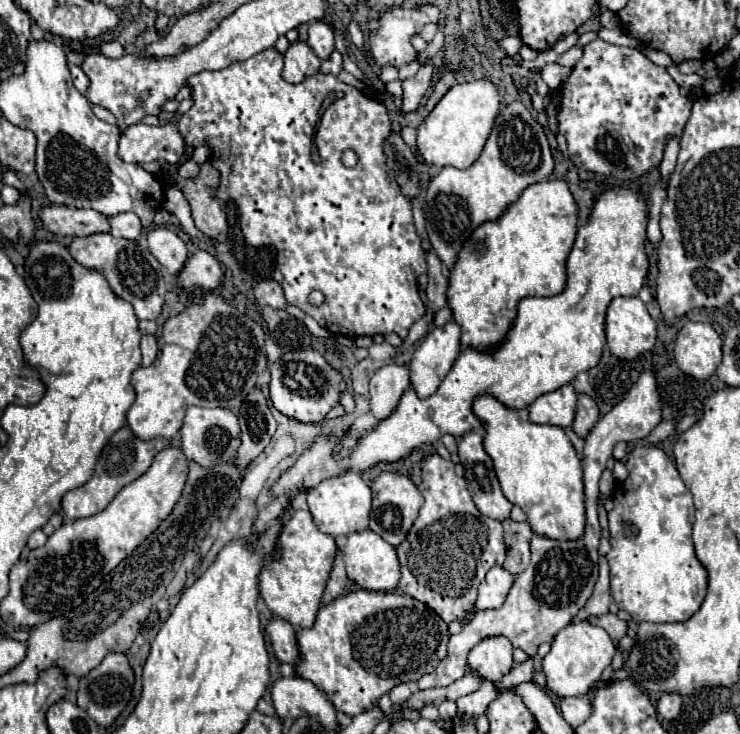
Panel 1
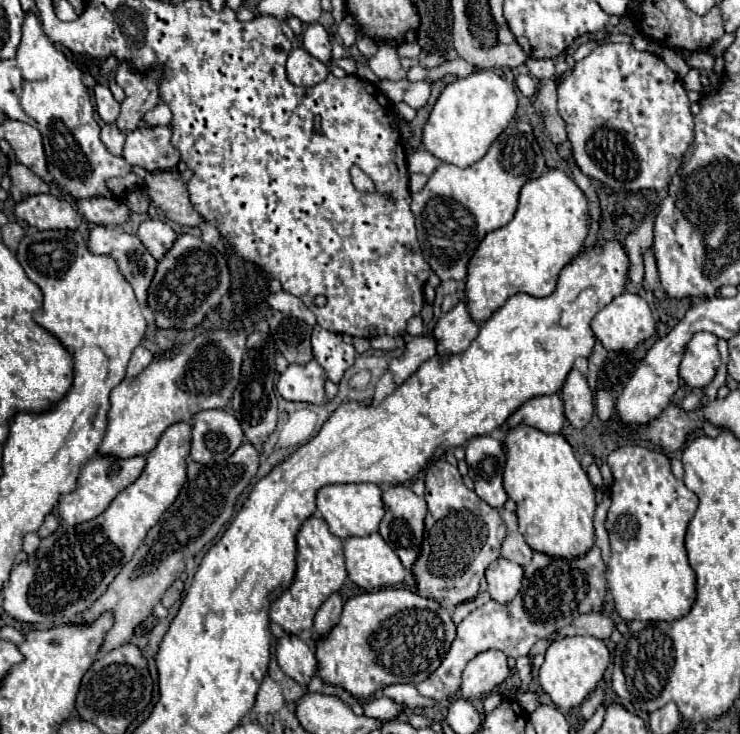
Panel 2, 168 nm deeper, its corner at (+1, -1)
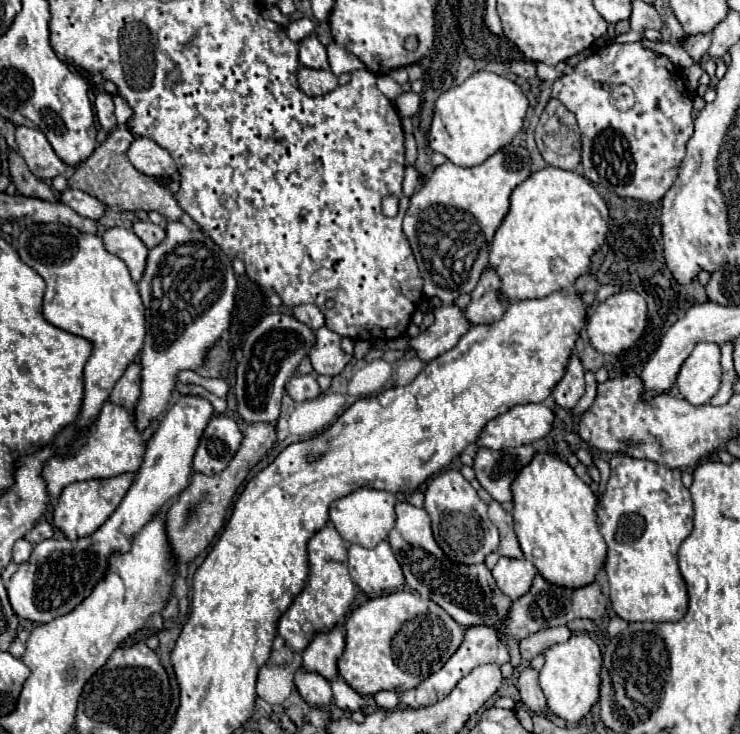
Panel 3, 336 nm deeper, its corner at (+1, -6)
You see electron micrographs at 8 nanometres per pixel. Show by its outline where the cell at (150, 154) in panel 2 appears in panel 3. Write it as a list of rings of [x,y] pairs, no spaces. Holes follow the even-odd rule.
[[[135,138],[131,142],[131,148],[127,152],[129,162],[143,174],[153,176],[153,178],[169,178],[175,174],[177,166],[171,154],[161,148],[157,142],[151,138]]]

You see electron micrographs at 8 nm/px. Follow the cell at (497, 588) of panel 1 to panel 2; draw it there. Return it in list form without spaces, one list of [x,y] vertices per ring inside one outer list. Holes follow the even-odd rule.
[[[499,557],[495,563],[487,567],[485,577],[487,577],[491,599],[495,599],[497,603],[509,603],[521,587],[523,569],[517,563]]]

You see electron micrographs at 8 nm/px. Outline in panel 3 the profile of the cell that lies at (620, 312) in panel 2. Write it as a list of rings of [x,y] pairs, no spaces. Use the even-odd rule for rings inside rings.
[[[633,290],[617,292],[609,296],[605,302],[597,304],[589,316],[587,316],[587,334],[591,340],[591,346],[601,354],[619,354],[623,350],[629,350],[643,334],[647,324],[647,302],[641,294]]]

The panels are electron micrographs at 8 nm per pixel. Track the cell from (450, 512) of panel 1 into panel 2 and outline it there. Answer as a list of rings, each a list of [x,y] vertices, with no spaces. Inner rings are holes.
[[[435,461],[429,465],[425,485],[425,501],[429,509],[425,517],[421,553],[411,567],[413,587],[417,595],[433,599],[445,609],[453,609],[455,605],[477,595],[485,569],[501,557],[501,543],[507,529],[497,509],[485,505],[475,491],[467,489],[457,467],[449,465],[447,461]],[[461,551],[463,555],[457,555]]]

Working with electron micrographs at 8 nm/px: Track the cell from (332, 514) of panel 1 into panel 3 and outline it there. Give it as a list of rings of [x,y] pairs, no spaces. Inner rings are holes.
[[[361,488],[353,494],[339,498],[331,506],[331,522],[335,524],[341,538],[349,544],[359,544],[365,548],[375,548],[381,540],[389,536],[389,530],[395,526],[395,504],[397,496],[391,492]]]

